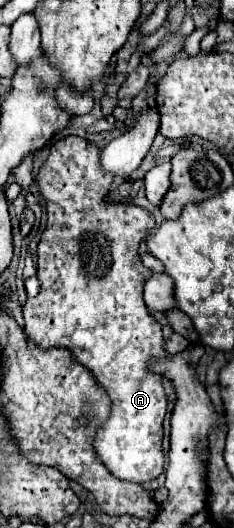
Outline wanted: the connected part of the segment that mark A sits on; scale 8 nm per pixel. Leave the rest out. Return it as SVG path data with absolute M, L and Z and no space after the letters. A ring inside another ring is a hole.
M68 136L50 148L50 156L38 174L38 186L48 210L46 230L38 244L40 294L28 298L24 306L24 330L28 338L42 348L68 348L74 358L92 372L96 384L106 390L112 402L112 414L94 434L94 452L112 476L142 484L156 480L164 470L162 422L168 406L162 378L150 374L146 364L154 356L168 356L168 352L164 350L162 326L146 310L142 300L142 286L152 276L152 270L144 268L140 262L138 246L152 232L154 216L140 206L114 202L110 198L112 180L112 174L100 166L100 148L96 144L78 136Z

